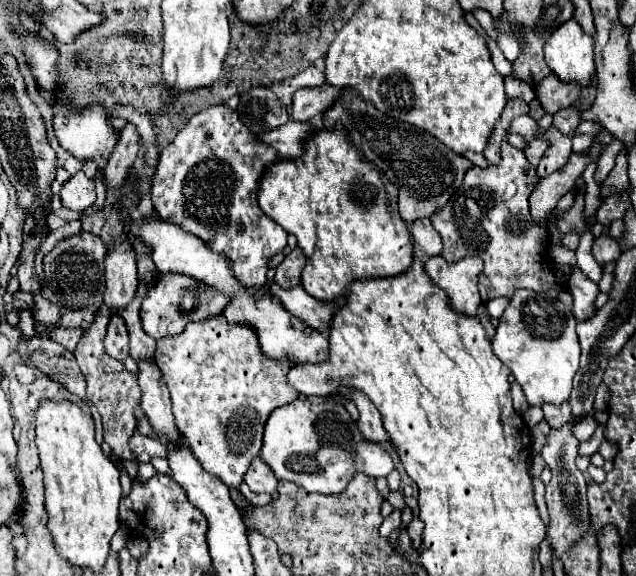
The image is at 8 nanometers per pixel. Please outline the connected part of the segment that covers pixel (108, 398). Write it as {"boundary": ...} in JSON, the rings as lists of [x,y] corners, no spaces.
{"boundary":[[[104,305],[104,311],[96,313],[92,327],[82,335],[80,343],[76,345],[76,361],[86,379],[86,397],[102,415],[104,441],[112,447],[112,451],[120,459],[136,459],[136,455],[128,447],[128,439],[134,435],[134,429],[136,429],[134,411],[140,407],[140,387],[138,387],[136,375],[130,373],[122,361],[112,359],[104,351],[104,335],[106,335],[106,325],[110,321],[110,313],[112,311],[108,305]]]}

